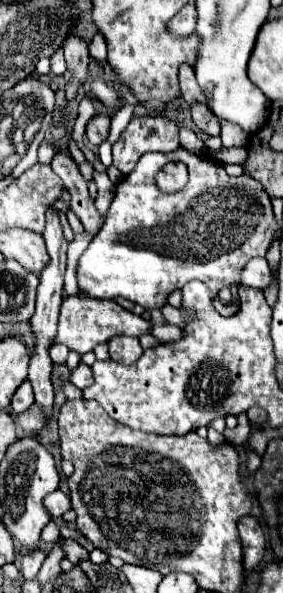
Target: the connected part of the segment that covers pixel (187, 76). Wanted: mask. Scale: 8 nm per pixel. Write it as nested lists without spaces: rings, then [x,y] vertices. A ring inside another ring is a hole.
[[[182,65],[180,67],[180,91],[182,91],[182,97],[186,99],[188,105],[192,105],[194,101],[206,101],[204,95],[198,91],[198,83],[196,83],[196,77],[194,77],[194,69],[190,65]]]

